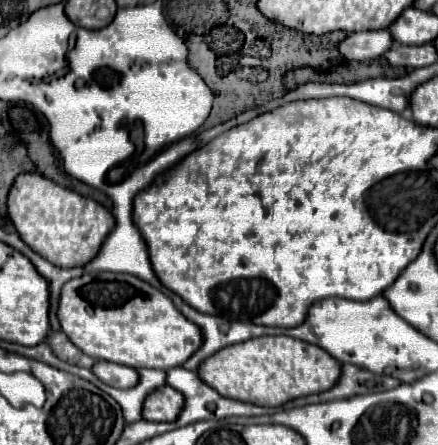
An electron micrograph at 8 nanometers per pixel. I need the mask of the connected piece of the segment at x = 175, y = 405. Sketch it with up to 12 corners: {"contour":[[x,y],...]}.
{"contour":[[159,386],[143,402],[143,418],[171,422],[179,416],[183,394]]}

